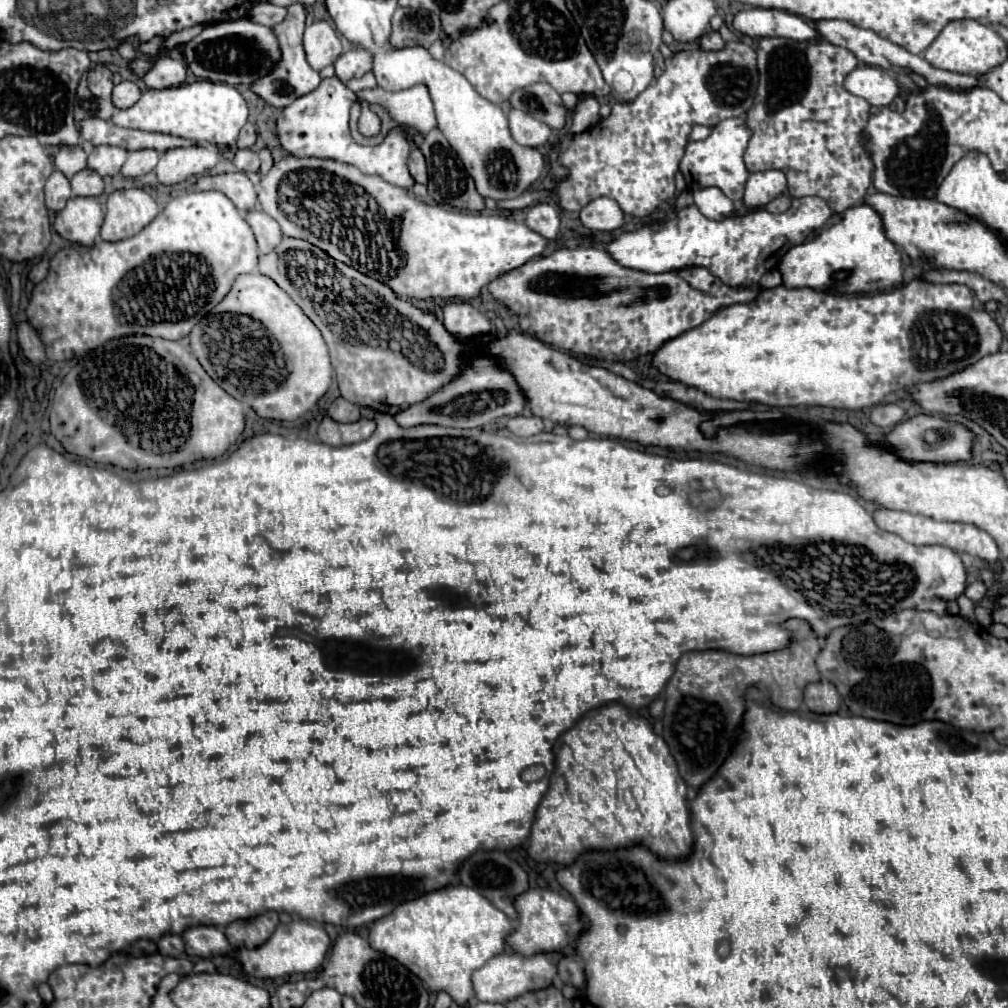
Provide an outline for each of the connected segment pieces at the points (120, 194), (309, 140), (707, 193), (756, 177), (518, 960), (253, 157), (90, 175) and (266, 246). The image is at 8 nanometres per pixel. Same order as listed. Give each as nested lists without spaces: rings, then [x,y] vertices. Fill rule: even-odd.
[[[120,189],[108,195],[101,241],[116,243],[142,231],[160,213],[156,201],[142,189]]]
[[[338,77],[322,79],[318,89],[298,97],[292,105],[282,109],[278,117],[278,137],[282,147],[294,157],[336,159],[358,167],[364,175],[378,175],[386,183],[394,183],[402,189],[410,189],[414,185],[414,179],[408,173],[408,163],[406,163],[410,155],[410,141],[406,133],[402,129],[392,129],[384,139],[384,143],[374,147],[354,143],[348,129],[350,105],[354,101],[356,101],[354,91],[350,91]]]
[[[718,187],[694,191],[694,203],[708,219],[724,219],[732,213],[732,201],[722,191],[718,191]]]
[[[774,169],[750,173],[744,191],[744,203],[748,207],[766,207],[772,199],[776,199],[784,191],[786,191],[786,175],[782,171]]]
[[[518,953],[508,955],[496,955],[490,961],[486,961],[480,969],[474,971],[474,991],[476,1001],[488,1001],[488,1003],[504,1003],[510,999],[516,999],[518,995],[526,995],[530,991],[540,991],[542,987],[550,987],[556,977],[556,965],[546,955],[534,955],[534,957],[522,957]]]
[[[238,149],[234,155],[234,165],[238,171],[250,173],[250,171],[258,171],[260,167],[260,159],[252,149]]]
[[[82,169],[78,175],[70,179],[70,183],[76,197],[98,197],[104,191],[102,177],[92,169]]]
[[[256,209],[256,211],[246,213],[246,221],[254,229],[254,235],[256,235],[256,241],[258,241],[258,249],[262,253],[270,253],[270,251],[274,251],[274,247],[278,247],[278,243],[282,241],[282,231],[280,231],[276,219],[272,219],[264,211]]]

